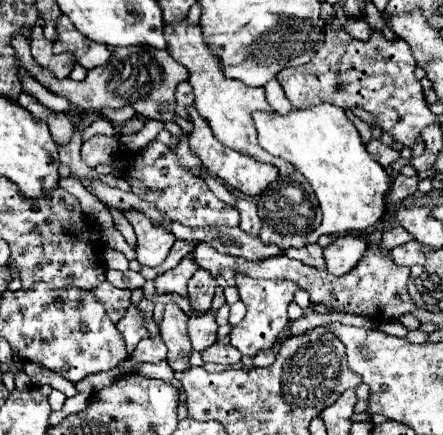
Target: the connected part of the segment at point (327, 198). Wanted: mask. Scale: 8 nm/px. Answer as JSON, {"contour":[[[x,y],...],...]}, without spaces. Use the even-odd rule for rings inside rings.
{"contour":[[[318,103],[306,109],[292,109],[288,115],[278,111],[254,111],[252,119],[260,147],[292,163],[316,193],[324,217],[320,227],[308,234],[307,244],[316,243],[321,235],[370,229],[382,217],[390,177],[366,151],[356,127],[346,119],[342,107]]]}

